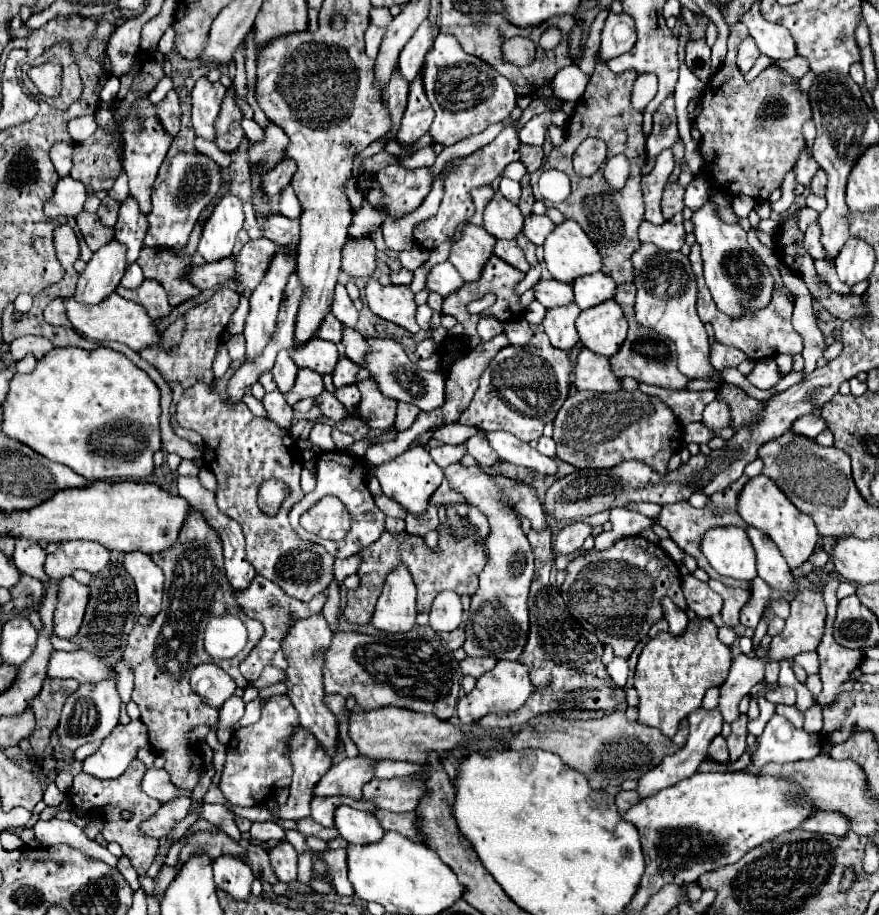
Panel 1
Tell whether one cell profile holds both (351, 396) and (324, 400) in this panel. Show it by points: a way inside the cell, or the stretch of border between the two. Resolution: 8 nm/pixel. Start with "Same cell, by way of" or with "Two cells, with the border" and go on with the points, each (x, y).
Two cells, with the border (335, 394), (337, 400), (339, 400), (339, 402), (341, 402), (341, 404), (343, 404), (343, 406), (345, 406), (345, 408), (350, 412), (350, 416)

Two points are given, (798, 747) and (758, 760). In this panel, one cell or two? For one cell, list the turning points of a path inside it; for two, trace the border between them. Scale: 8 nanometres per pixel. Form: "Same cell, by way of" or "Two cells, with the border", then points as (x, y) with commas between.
Same cell, by way of (778, 751)

